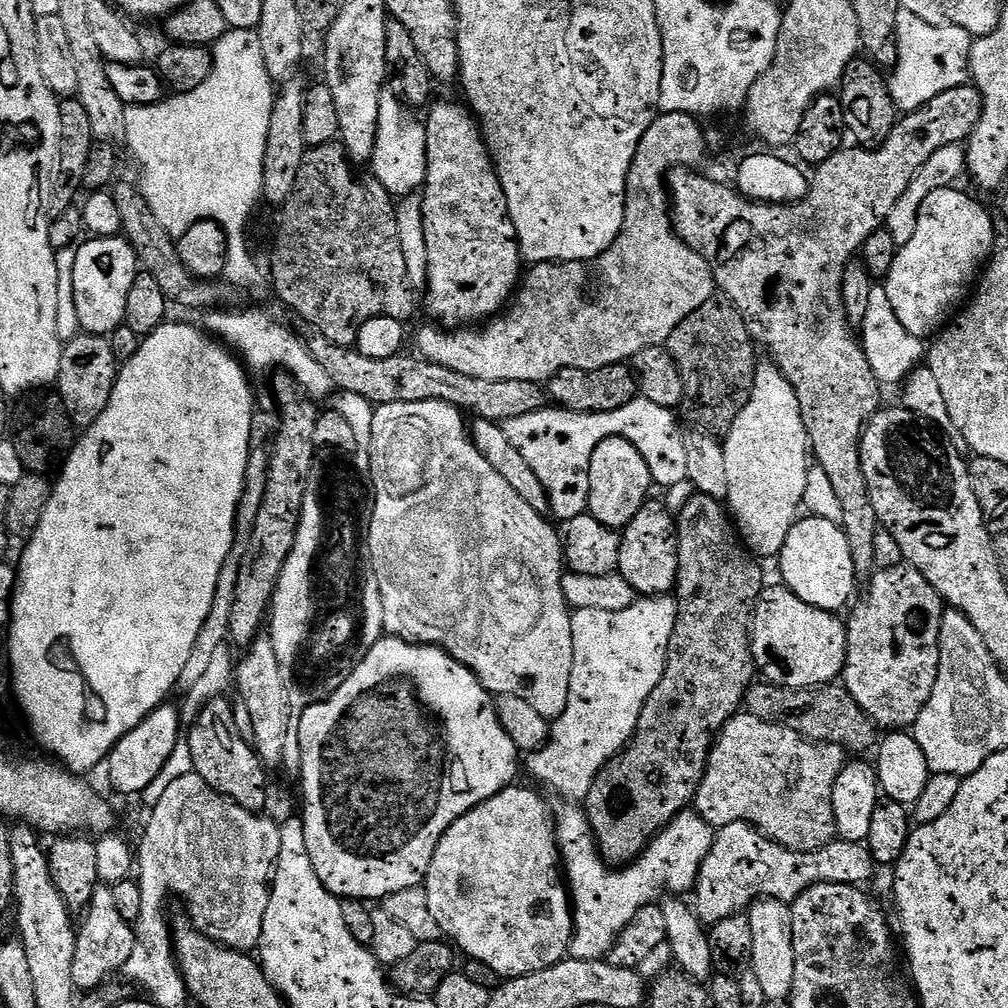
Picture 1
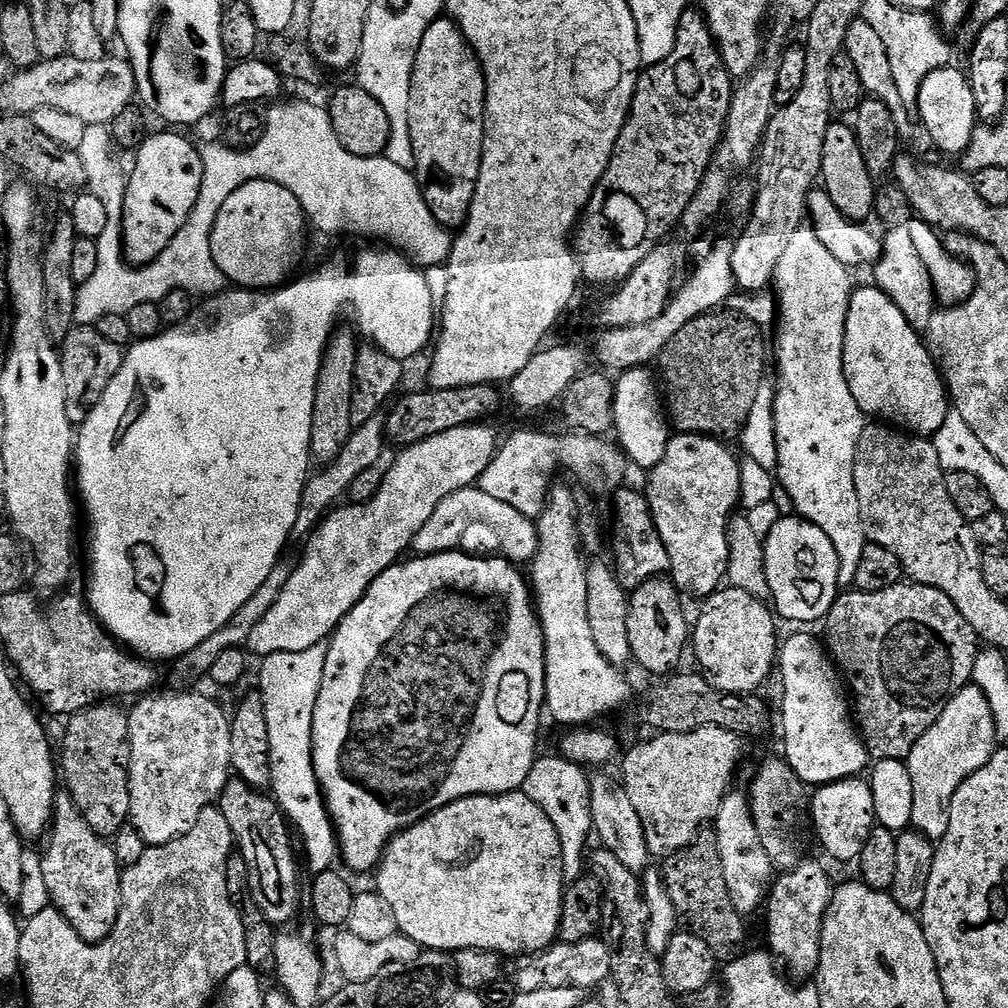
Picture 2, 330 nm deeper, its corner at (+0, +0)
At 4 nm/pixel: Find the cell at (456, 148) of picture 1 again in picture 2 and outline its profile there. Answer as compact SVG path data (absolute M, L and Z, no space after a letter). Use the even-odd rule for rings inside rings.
M451 18L435 20L422 34L422 46L414 58L414 70L410 82L410 142L414 146L411 163L416 163L414 175L420 183L426 206L441 226L449 230L464 227L468 211L474 202L476 179L482 170L484 149L484 103L486 82L484 71L475 50L462 34L462 30Z

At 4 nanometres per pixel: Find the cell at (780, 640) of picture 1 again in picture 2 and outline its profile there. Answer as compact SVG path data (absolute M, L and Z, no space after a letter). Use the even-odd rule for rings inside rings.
M731 586L721 587L703 601L700 617L695 617L690 628L690 652L696 655L700 663L699 671L705 680L710 682L719 692L732 692L735 696L755 693L755 688L764 684L768 675L773 675L778 664L778 639L776 640L777 617L773 609L765 601L746 594L746 590L738 590Z

